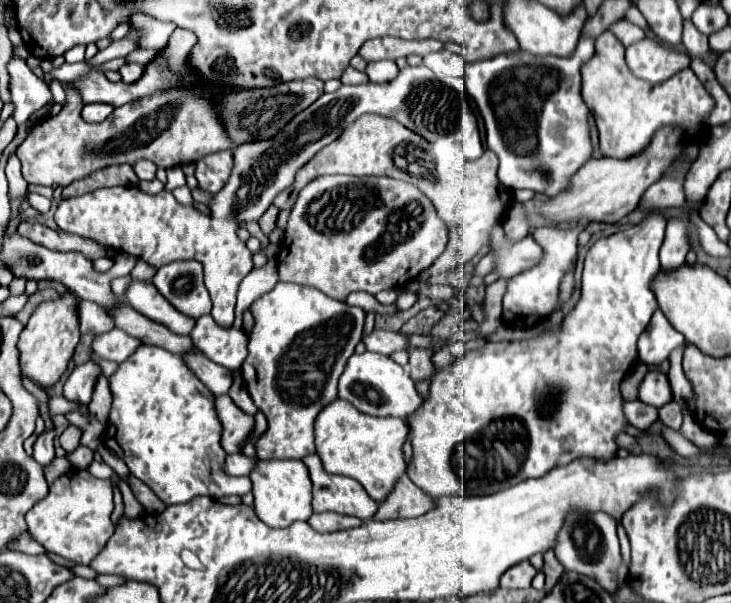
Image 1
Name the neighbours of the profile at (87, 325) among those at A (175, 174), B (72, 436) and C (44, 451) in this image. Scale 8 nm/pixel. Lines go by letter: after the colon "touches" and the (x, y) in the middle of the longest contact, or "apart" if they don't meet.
A: apart
B: apart
C: apart

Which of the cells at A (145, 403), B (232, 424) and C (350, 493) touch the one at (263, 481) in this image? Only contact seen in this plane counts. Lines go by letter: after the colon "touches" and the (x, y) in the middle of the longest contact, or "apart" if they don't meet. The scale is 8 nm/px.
A: touches (250, 483)
B: apart
C: touches (311, 484)

